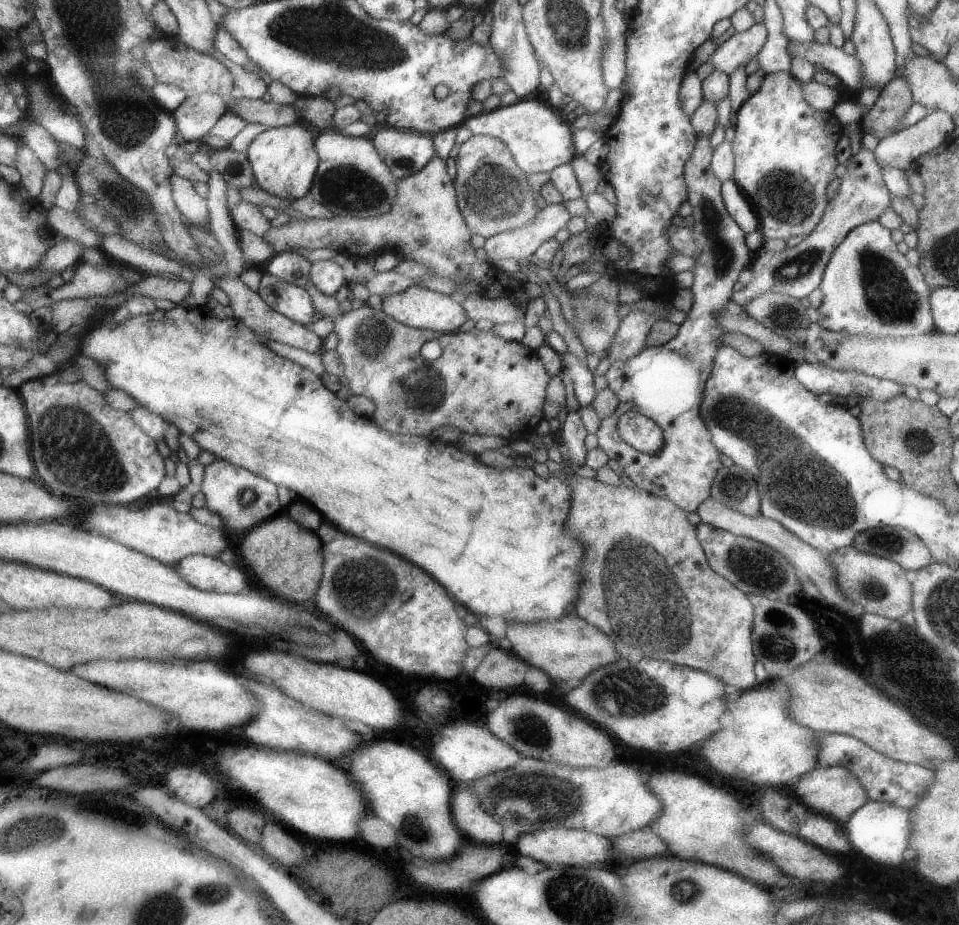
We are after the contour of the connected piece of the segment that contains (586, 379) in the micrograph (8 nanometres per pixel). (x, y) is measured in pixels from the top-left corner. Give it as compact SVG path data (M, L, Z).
M565 352L563 355L563 362L565 362L564 372L571 374L575 388L575 394L579 400L579 407L591 405L591 400L595 398L595 391L592 372L589 372L586 366L585 359L579 359L571 352Z

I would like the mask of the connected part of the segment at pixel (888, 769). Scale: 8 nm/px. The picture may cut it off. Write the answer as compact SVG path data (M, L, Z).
M819 734L817 766L843 767L851 771L862 784L869 801L883 801L897 808L910 809L920 799L925 786L934 779L934 772L911 763L902 763L887 758L884 753L873 750L869 745L848 734Z

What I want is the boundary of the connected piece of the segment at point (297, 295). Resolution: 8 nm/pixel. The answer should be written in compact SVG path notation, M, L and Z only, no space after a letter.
M269 273L264 274L261 280L259 294L273 310L305 326L312 325L318 313L305 287L296 286Z

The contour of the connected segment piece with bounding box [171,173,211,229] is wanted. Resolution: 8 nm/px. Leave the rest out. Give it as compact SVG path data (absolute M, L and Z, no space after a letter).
M176 173L171 181L177 207L185 220L197 229L203 229L203 226L210 224L211 212L207 200L203 196L199 196L199 192L193 188L193 182Z

